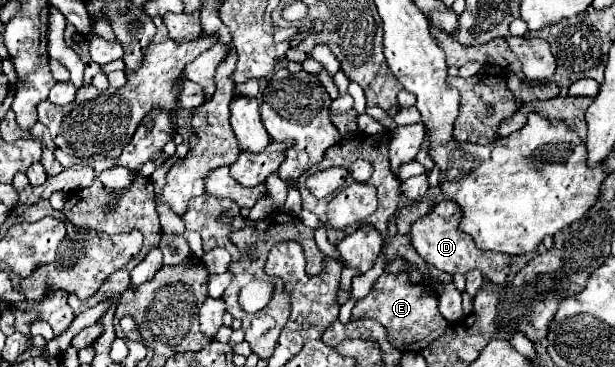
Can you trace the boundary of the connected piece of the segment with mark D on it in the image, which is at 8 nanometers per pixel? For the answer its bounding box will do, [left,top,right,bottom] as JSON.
[410,201,512,285]

